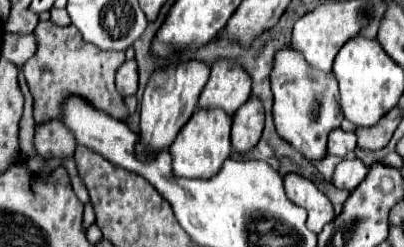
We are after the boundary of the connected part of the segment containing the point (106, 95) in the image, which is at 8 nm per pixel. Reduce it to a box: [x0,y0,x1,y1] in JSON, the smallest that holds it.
[23,21,127,123]

